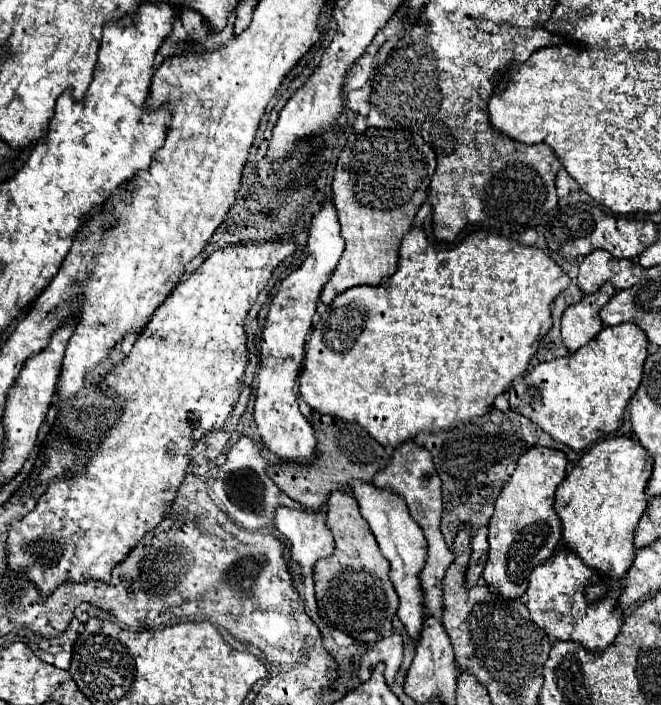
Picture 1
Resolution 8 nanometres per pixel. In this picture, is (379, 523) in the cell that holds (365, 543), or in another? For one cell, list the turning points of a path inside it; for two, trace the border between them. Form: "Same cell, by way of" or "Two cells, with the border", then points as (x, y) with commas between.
Two cells, with the border (351, 492), (358, 502), (362, 517), (369, 523), (382, 555), (390, 564), (389, 578), (399, 597), (397, 616)

